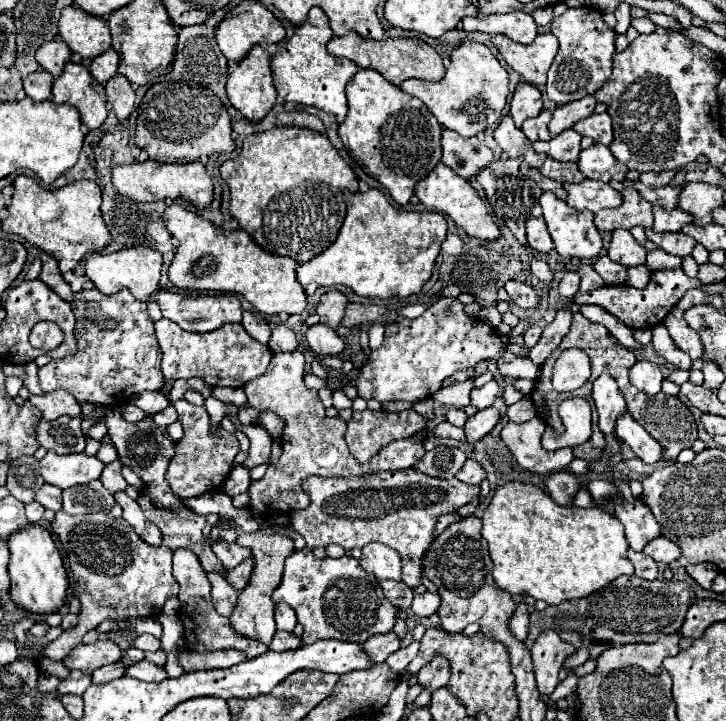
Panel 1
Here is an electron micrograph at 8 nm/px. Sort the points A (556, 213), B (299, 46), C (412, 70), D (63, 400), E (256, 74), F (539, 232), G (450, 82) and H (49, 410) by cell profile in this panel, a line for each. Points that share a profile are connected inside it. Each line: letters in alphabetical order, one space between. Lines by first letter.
A
B
C
D H
E
F
G

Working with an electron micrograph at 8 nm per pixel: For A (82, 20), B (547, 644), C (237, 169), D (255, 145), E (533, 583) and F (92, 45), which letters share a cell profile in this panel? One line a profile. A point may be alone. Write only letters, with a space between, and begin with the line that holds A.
A F
B
C D
E

